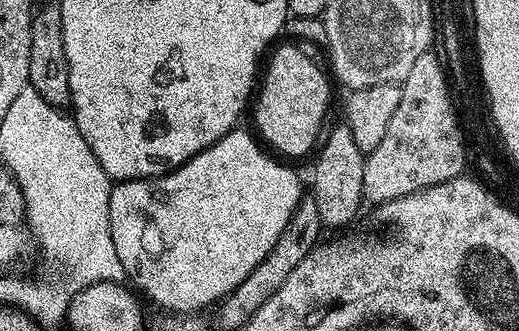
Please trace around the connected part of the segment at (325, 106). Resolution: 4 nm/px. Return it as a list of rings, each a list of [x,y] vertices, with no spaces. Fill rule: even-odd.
[[[296,45],[276,47],[272,48],[273,56],[271,56],[272,51],[268,56],[269,64],[267,64],[268,59],[264,64],[263,78],[260,80],[259,90],[255,95],[258,131],[256,134],[274,152],[282,151],[282,153],[277,152],[282,156],[305,155],[309,150],[310,152],[314,150],[322,134],[321,122],[324,121],[325,114],[329,111],[330,76],[328,74],[325,76],[326,72],[323,68],[313,64],[304,53],[299,53]],[[317,134],[319,134],[318,139]],[[313,142],[315,142],[314,147]]]

